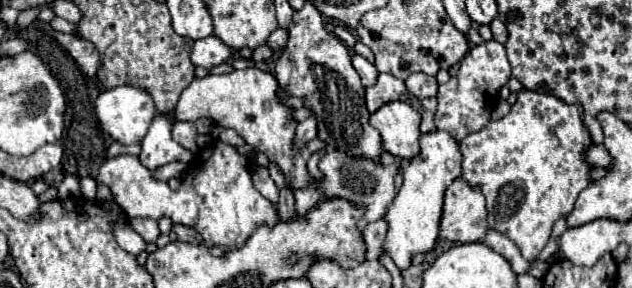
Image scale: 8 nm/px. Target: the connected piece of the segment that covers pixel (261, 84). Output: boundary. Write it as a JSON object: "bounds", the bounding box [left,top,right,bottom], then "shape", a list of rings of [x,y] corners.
{"bounds":[174,68,324,188],"shape":[[[258,68],[232,70],[230,74],[222,74],[222,76],[194,78],[190,86],[182,92],[174,110],[176,120],[196,122],[198,118],[210,118],[214,120],[214,124],[222,128],[232,128],[256,152],[266,154],[268,160],[274,162],[284,172],[286,178],[294,174],[296,176],[294,188],[304,188],[308,186],[306,162],[316,150],[324,148],[324,142],[320,142],[320,138],[314,138],[312,142],[308,142],[308,146],[296,150],[294,132],[298,122],[294,120],[292,114],[294,108],[286,106],[282,98],[278,98],[276,76],[270,72],[260,72]]]}

